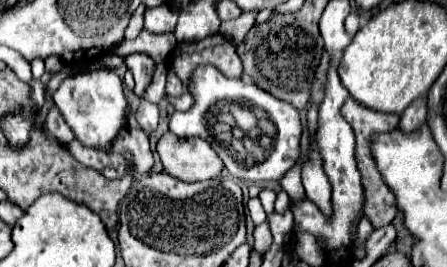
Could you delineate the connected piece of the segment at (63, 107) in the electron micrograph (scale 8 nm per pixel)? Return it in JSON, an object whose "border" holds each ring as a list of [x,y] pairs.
{"border":[[[113,70],[69,76],[59,86],[53,100],[65,124],[73,130],[75,138],[89,148],[109,152],[113,148],[117,134],[127,126],[127,120],[125,120],[127,98],[123,94],[123,82]]]}

